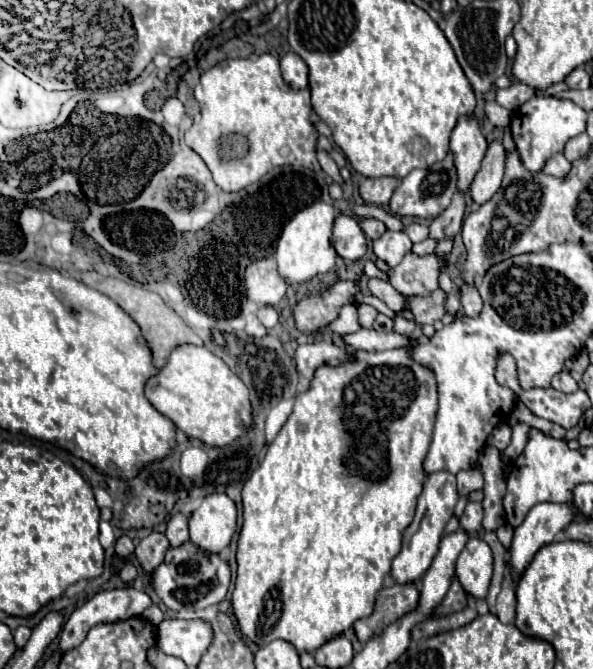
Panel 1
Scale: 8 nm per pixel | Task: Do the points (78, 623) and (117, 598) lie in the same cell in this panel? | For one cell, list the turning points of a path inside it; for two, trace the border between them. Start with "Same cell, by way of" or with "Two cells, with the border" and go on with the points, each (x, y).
Same cell, by way of (76, 620), (91, 616), (111, 611)

